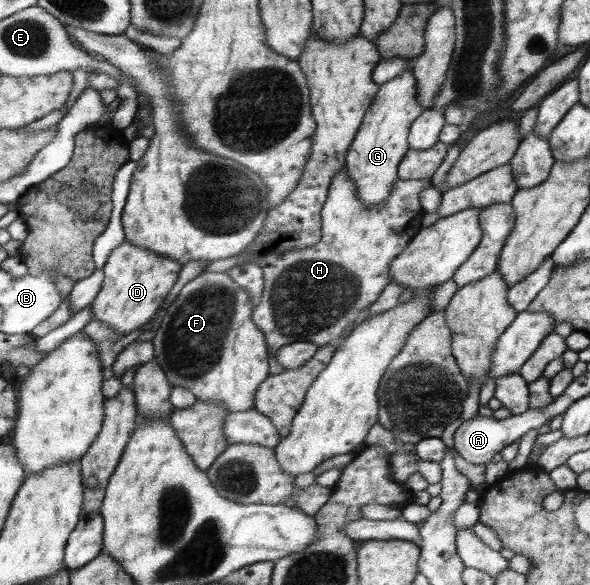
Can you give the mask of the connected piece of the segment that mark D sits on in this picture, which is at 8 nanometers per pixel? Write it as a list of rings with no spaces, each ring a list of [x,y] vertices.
[[[126,242],[117,247],[106,268],[106,282],[93,306],[94,319],[108,323],[122,335],[145,327],[158,313],[180,280],[183,264],[146,247]]]

